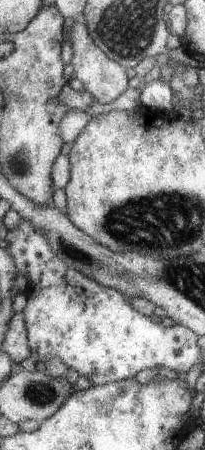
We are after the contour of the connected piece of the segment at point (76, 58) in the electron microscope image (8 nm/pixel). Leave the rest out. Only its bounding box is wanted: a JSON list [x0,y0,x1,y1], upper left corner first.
[71,16,127,105]

